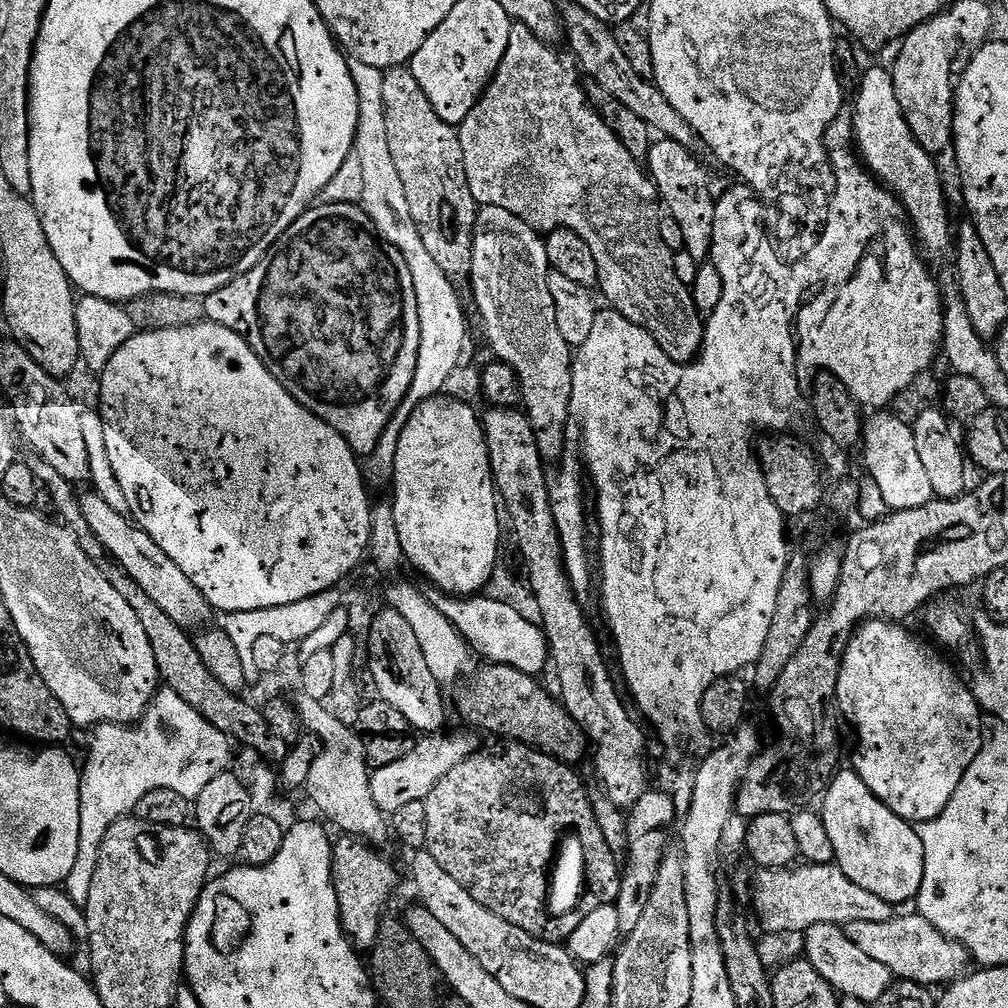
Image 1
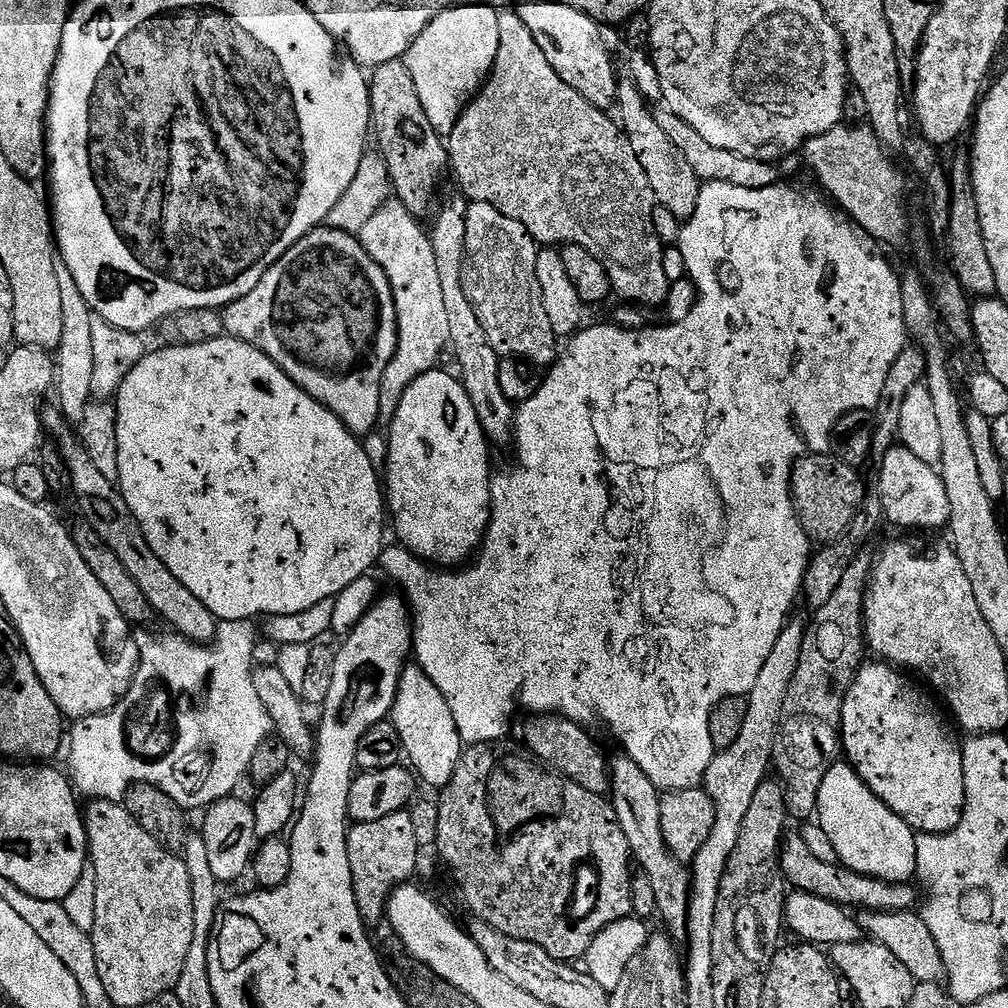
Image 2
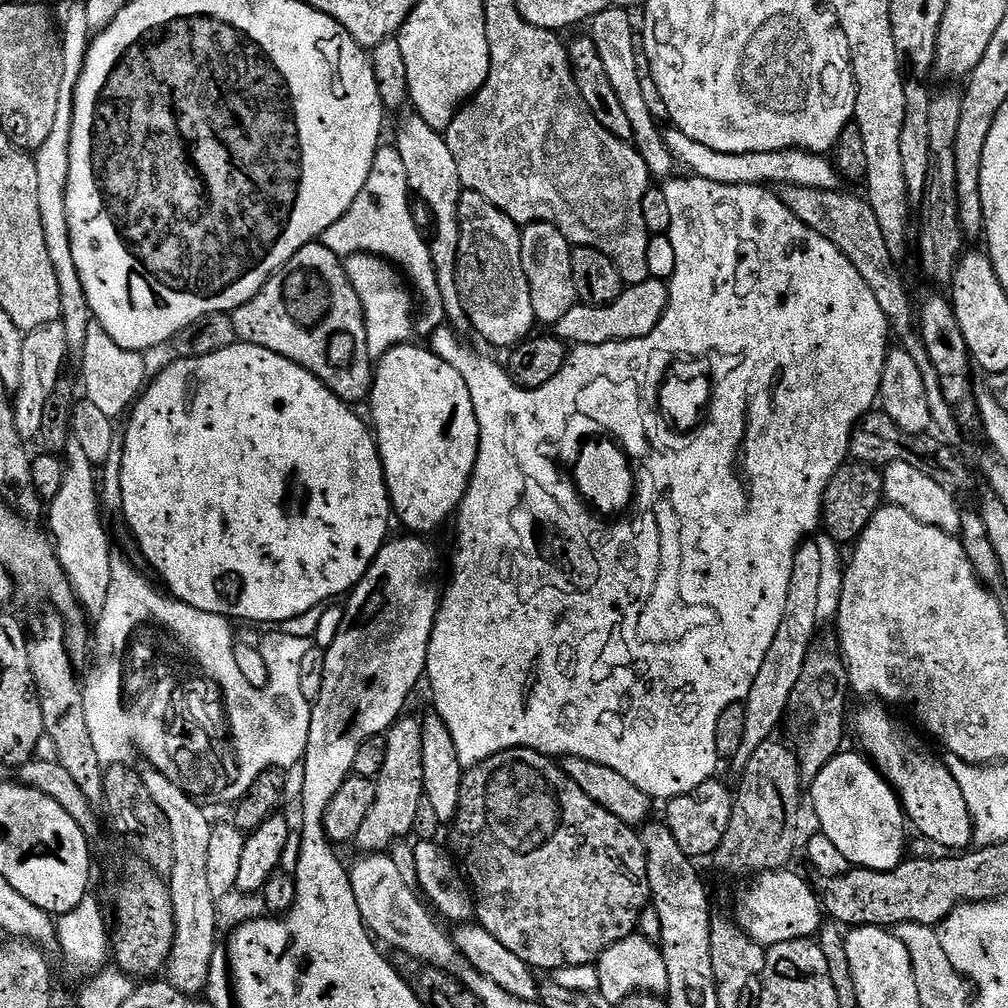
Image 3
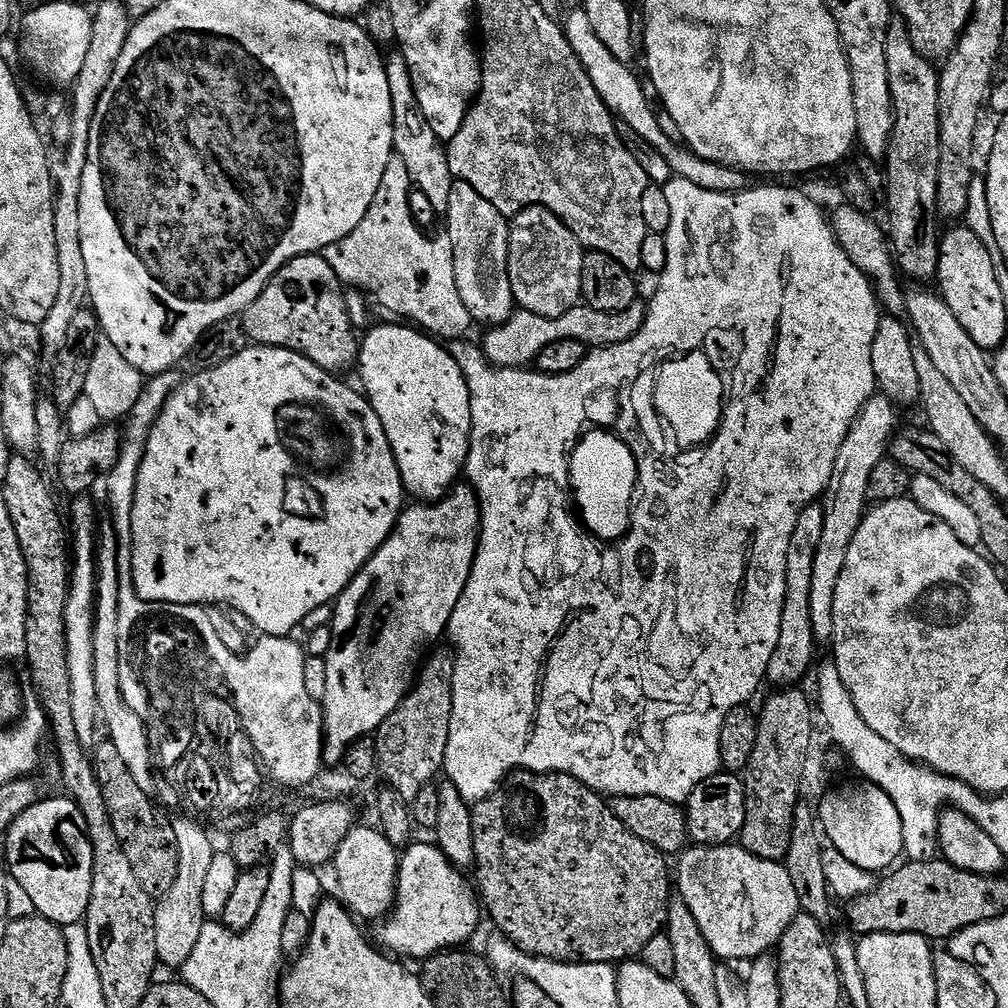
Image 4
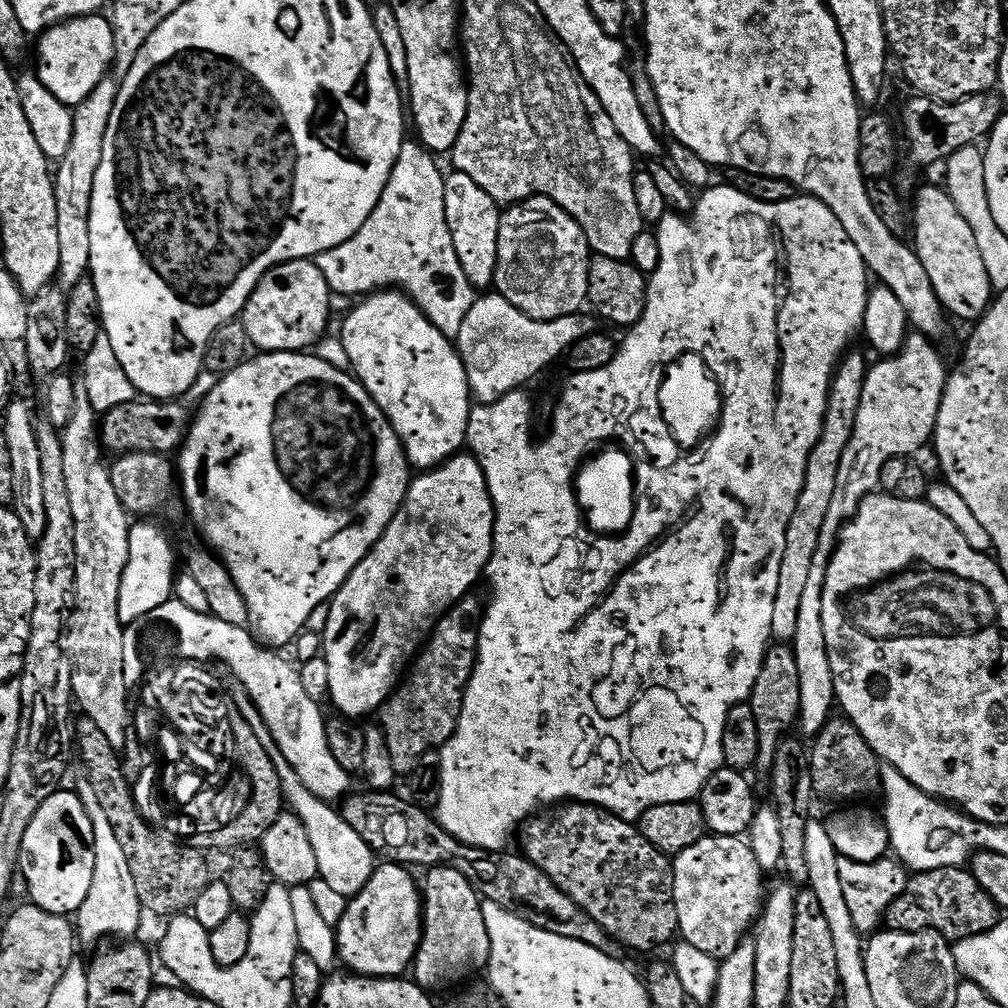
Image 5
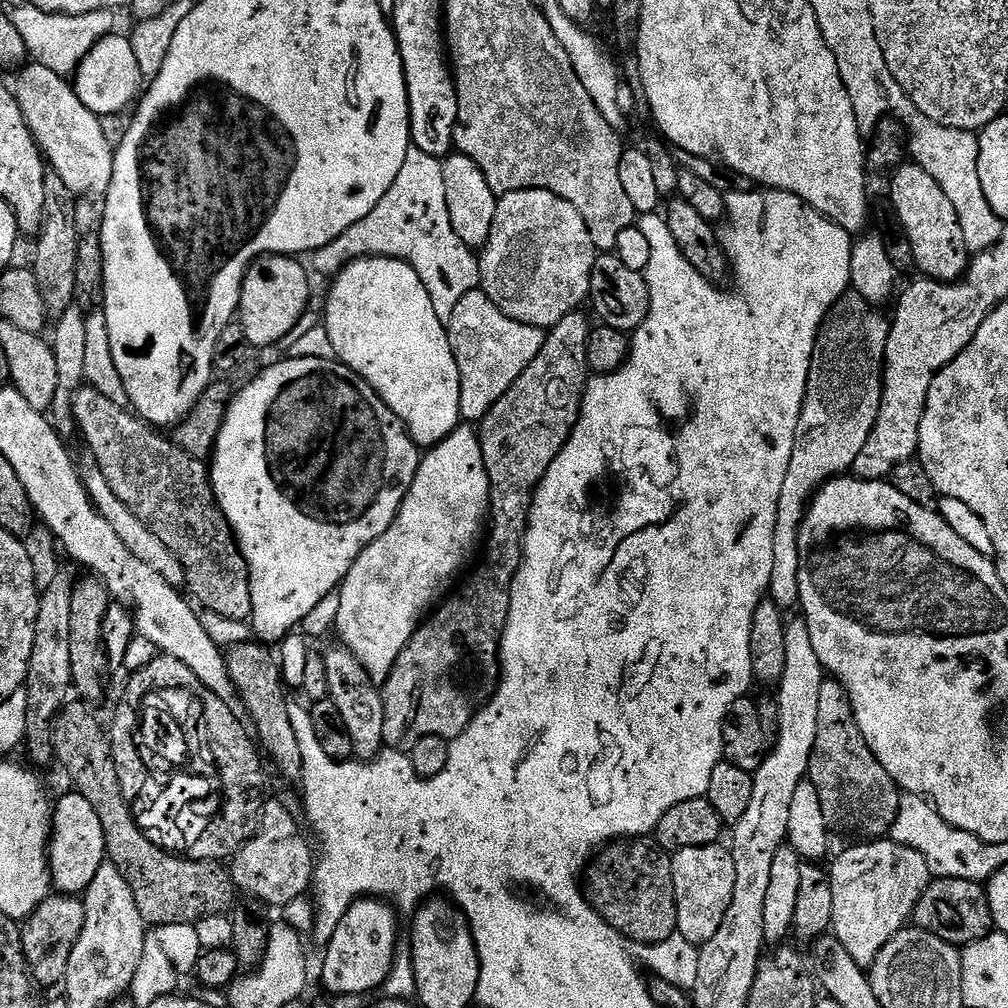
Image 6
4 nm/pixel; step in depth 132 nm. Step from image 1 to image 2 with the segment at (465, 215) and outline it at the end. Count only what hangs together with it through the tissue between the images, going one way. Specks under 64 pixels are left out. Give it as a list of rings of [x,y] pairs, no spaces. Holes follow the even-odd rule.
[[[403,59],[371,69],[368,97],[372,107],[370,128],[374,140],[380,143],[378,151],[388,167],[391,191],[395,199],[397,196],[414,215],[420,216],[428,207],[433,207],[440,175],[449,167],[445,141],[430,126],[426,110],[422,110],[422,102],[418,102],[414,78],[410,78]]]

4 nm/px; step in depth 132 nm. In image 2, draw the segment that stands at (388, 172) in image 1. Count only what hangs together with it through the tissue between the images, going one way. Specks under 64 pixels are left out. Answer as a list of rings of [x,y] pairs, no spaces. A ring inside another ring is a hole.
[[[404,228],[400,236],[388,232],[371,249],[370,255],[377,261],[392,286],[396,303],[396,353],[382,374],[380,387],[380,418],[391,422],[400,401],[400,395],[422,374],[437,367],[436,359],[449,347],[450,324],[446,319],[446,302],[442,299],[442,282],[438,282],[438,266],[434,266],[432,241],[427,235]]]

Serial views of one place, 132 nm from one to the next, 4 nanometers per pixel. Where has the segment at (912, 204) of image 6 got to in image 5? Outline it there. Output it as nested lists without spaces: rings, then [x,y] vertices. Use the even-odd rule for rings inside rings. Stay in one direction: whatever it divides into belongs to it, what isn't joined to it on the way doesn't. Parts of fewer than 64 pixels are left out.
[[[943,187],[940,188],[924,188],[920,193],[917,191],[916,196],[916,208],[914,204],[914,211],[910,216],[910,224],[914,229],[914,236],[916,232],[916,241],[914,241],[914,247],[918,258],[922,262],[922,266],[926,266],[926,274],[930,277],[930,282],[934,286],[934,294],[940,300],[940,305],[944,307],[945,313],[957,316],[960,320],[969,320],[969,322],[975,322],[980,319],[981,316],[987,312],[989,306],[991,306],[994,299],[994,289],[992,283],[990,282],[990,274],[986,274],[986,265],[982,262],[982,254],[978,251],[978,241],[974,239],[973,232],[970,231],[969,224],[966,223],[966,218],[962,218],[962,214],[958,210],[958,206],[954,206],[954,202],[950,198],[950,194]]]

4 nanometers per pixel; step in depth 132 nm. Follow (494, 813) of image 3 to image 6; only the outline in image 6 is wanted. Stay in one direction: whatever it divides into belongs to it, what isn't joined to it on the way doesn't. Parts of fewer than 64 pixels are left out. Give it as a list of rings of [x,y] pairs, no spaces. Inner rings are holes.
[[[632,838],[607,845],[583,873],[582,891],[594,911],[633,945],[661,944],[677,935],[672,856],[651,839]]]

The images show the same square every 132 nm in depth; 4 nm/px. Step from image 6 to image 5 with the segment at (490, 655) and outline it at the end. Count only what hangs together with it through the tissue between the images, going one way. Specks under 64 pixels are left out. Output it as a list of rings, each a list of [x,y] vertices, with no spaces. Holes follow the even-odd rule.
[[[476,594],[465,596],[450,609],[436,623],[410,671],[379,713],[379,723],[386,734],[386,746],[390,746],[390,758],[394,758],[396,773],[411,774],[421,756],[443,749],[456,733],[456,721],[464,702],[464,692],[468,689],[476,665],[480,637],[478,629],[485,611],[481,597],[479,600]]]

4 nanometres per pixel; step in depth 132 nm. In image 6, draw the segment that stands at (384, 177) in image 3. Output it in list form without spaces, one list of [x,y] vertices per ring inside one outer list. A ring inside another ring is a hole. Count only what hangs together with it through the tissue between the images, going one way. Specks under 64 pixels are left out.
[[[409,147],[406,162],[402,162],[402,170],[398,170],[398,178],[394,178],[394,186],[386,190],[382,202],[362,222],[311,253],[310,268],[315,275],[317,272],[334,278],[346,265],[366,256],[389,256],[414,266],[434,302],[438,318],[445,322],[451,320],[466,294],[480,288],[480,262],[477,253],[454,234],[446,200],[444,166],[437,157]]]

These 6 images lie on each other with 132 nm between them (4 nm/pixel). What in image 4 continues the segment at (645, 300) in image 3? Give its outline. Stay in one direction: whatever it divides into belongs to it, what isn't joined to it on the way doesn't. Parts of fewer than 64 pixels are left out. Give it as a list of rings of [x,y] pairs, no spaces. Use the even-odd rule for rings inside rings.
[[[637,302],[626,306],[626,310],[607,312],[594,310],[587,306],[571,308],[562,318],[542,318],[538,314],[530,314],[517,310],[504,324],[489,327],[482,339],[484,356],[497,368],[523,368],[531,365],[550,342],[573,340],[587,344],[589,349],[614,346],[618,342],[626,342],[626,338],[634,338],[644,324],[646,308],[643,303]]]

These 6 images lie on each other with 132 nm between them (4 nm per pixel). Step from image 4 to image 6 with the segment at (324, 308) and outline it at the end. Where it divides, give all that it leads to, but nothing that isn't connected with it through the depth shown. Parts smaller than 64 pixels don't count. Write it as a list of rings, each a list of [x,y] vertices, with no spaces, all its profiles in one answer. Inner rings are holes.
[[[262,256],[255,260],[244,276],[240,291],[238,323],[246,330],[246,338],[261,350],[267,350],[279,340],[287,341],[304,312],[310,308],[308,299],[312,296],[312,284],[308,281],[310,272],[291,256]]]

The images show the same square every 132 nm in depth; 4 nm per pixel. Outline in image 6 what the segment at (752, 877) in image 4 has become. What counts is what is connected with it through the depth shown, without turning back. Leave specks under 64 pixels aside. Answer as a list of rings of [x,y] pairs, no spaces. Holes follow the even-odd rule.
[[[711,844],[701,848],[687,848],[672,856],[672,877],[674,878],[674,898],[678,906],[678,935],[694,945],[705,944],[726,918],[730,902],[734,898],[734,858],[727,847]]]

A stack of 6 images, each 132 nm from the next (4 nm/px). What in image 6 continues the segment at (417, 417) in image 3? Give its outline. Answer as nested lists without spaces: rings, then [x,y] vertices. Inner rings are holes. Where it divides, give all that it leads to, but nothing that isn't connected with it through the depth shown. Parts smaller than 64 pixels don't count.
[[[366,256],[346,265],[331,281],[328,305],[322,308],[323,326],[329,332],[336,359],[354,370],[390,406],[404,424],[408,436],[421,450],[441,444],[454,429],[461,427],[460,375],[454,350],[448,341],[445,321],[438,318],[434,302],[418,278],[418,270],[405,260],[389,256]]]

